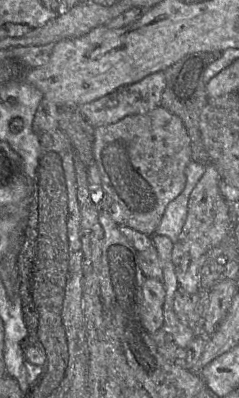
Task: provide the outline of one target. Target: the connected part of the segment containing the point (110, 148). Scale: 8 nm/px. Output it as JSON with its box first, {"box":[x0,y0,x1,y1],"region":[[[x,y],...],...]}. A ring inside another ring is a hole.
{"box":[93,105,192,236],"region":[[[159,105],[148,113],[95,127],[93,154],[112,219],[119,226],[153,236],[167,205],[186,185],[185,169],[192,158],[183,121]]]}

